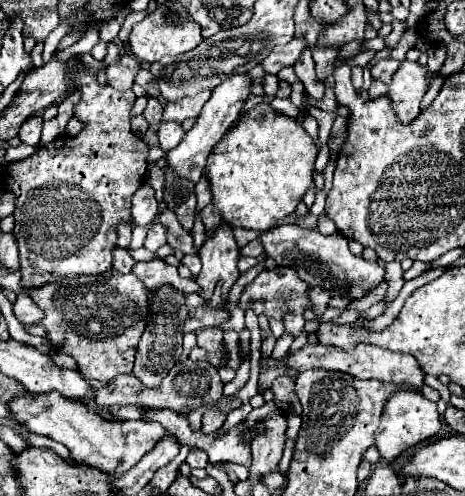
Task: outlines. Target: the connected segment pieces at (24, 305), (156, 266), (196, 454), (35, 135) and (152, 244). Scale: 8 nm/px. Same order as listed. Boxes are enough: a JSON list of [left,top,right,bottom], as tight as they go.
[[13,293,43,325],[133,259,201,293],[187,451,207,469],[19,115,43,145],[145,223,167,251]]

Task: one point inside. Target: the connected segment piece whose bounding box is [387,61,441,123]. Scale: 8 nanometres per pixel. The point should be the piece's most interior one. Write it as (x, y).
(410, 83)

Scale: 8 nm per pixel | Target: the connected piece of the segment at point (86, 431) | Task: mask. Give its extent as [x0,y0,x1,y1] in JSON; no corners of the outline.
[9,393,165,477]

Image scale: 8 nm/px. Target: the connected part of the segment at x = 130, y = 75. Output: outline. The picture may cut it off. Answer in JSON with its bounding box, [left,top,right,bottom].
[105,47,139,91]

